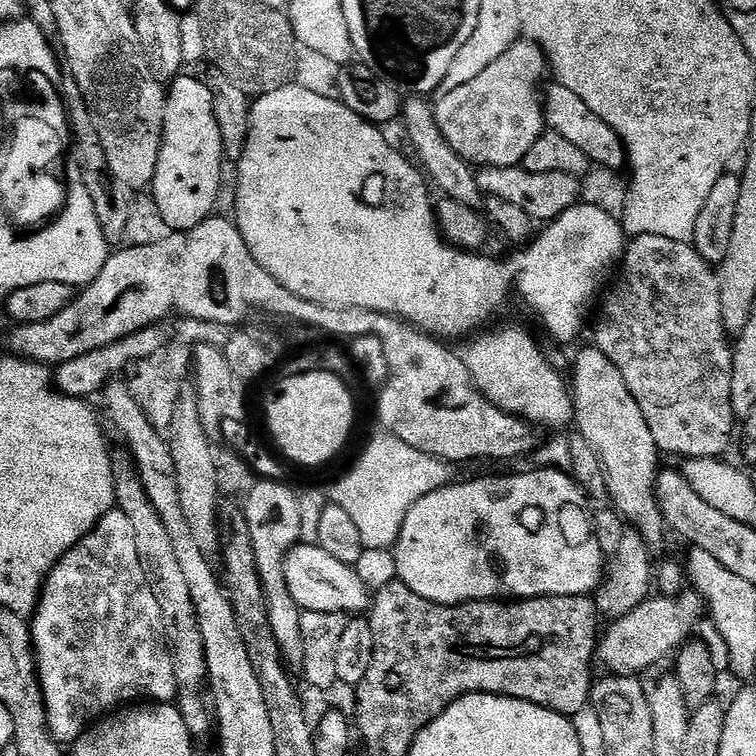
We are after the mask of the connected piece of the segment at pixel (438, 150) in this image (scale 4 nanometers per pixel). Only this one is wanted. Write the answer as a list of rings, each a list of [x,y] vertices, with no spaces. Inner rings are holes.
[[[416,94],[411,98],[413,100],[405,99],[402,104],[402,125],[408,131],[408,140],[416,151],[415,159],[419,167],[435,187],[437,184],[444,191],[443,195],[447,199],[466,202],[466,206],[471,208],[480,208],[486,197],[478,186],[473,165],[459,156],[454,146],[450,146],[450,142],[446,140],[446,134],[442,134],[442,130],[438,128],[435,107],[431,103],[427,104],[423,95]]]

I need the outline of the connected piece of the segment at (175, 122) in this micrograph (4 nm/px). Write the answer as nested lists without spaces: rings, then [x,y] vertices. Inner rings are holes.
[[[187,74],[177,76],[175,80],[167,85],[166,99],[168,105],[166,106],[166,114],[164,115],[164,141],[162,142],[162,150],[159,154],[158,170],[154,174],[150,185],[150,195],[156,201],[156,206],[159,208],[167,227],[174,232],[185,232],[194,226],[198,226],[203,220],[208,219],[209,216],[217,211],[216,203],[220,200],[220,187],[224,184],[224,164],[226,165],[226,157],[224,154],[224,143],[222,142],[222,130],[218,130],[218,122],[214,116],[214,98],[203,79],[195,80],[194,77],[187,76]]]

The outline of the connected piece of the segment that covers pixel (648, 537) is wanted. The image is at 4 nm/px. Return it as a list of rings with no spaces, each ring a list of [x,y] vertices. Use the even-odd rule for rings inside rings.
[[[595,346],[584,348],[577,354],[576,361],[572,364],[570,387],[574,428],[584,435],[589,450],[596,455],[596,460],[604,471],[604,480],[608,483],[609,494],[612,495],[611,507],[639,530],[649,548],[659,549],[659,544],[664,540],[664,532],[666,533],[664,515],[656,501],[656,478],[662,468],[662,453],[654,442],[654,434],[650,434],[650,426],[646,422],[646,414],[642,414],[642,406],[630,392],[630,386],[626,384],[622,370],[618,370],[618,366],[614,366],[614,362],[610,362],[610,358],[606,358],[606,354],[602,354],[602,350]]]

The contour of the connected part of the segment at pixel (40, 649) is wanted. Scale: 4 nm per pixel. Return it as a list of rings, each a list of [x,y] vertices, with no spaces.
[[[119,510],[107,514],[82,537],[73,548],[50,570],[44,579],[44,588],[40,591],[40,600],[36,603],[36,611],[30,617],[32,630],[32,647],[36,649],[36,670],[40,677],[40,689],[44,695],[44,705],[48,715],[48,729],[52,737],[61,746],[71,746],[88,731],[93,722],[99,721],[105,714],[127,705],[129,702],[172,702],[176,700],[176,674],[172,661],[172,647],[168,645],[168,635],[164,629],[162,609],[158,607],[158,598],[154,598],[154,590],[150,590],[150,582],[146,582],[146,574],[142,562],[138,558],[138,545],[134,538],[134,529],[130,518]]]

